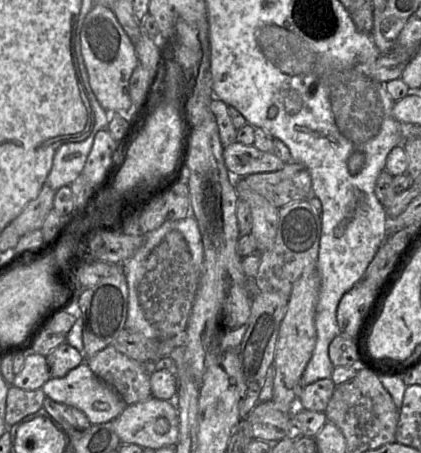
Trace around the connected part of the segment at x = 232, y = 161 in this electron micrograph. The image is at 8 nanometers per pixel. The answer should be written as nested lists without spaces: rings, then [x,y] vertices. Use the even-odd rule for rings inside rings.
[[[240,142],[224,147],[223,157],[228,171],[234,178],[279,171],[286,165],[273,152],[263,152],[254,145],[248,146]]]

